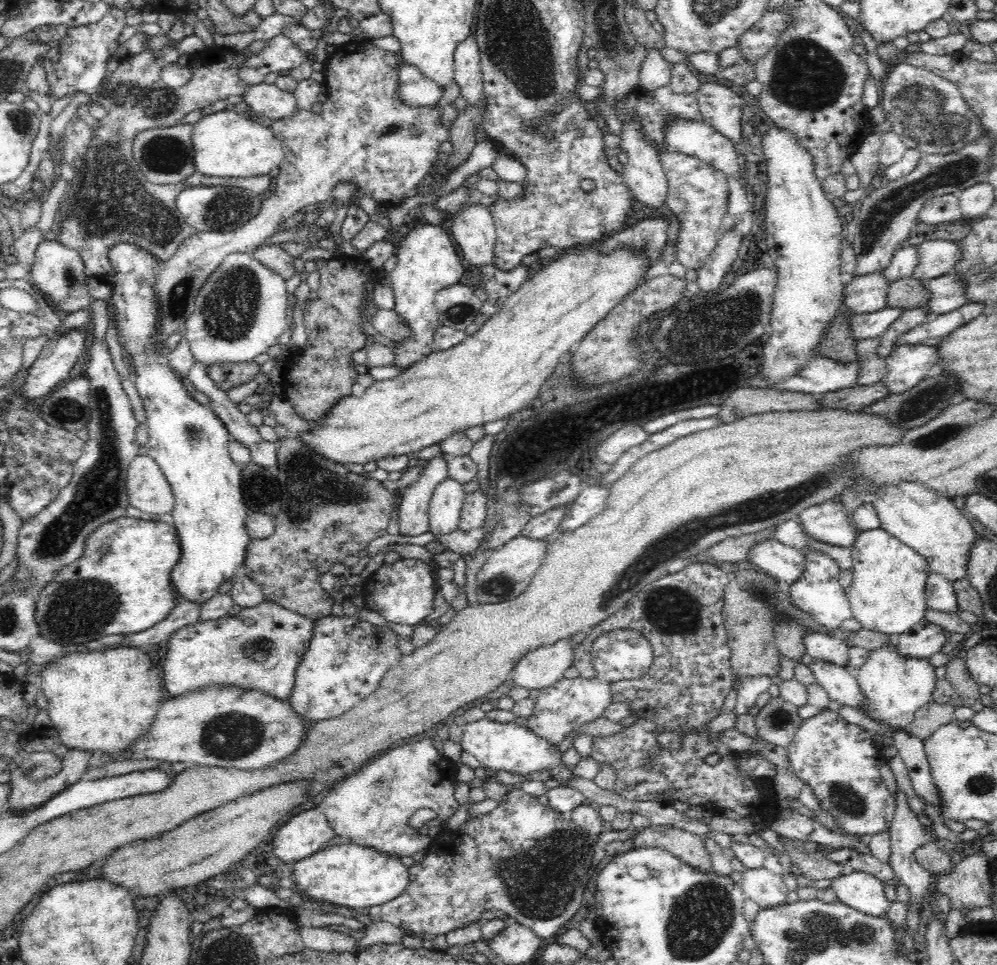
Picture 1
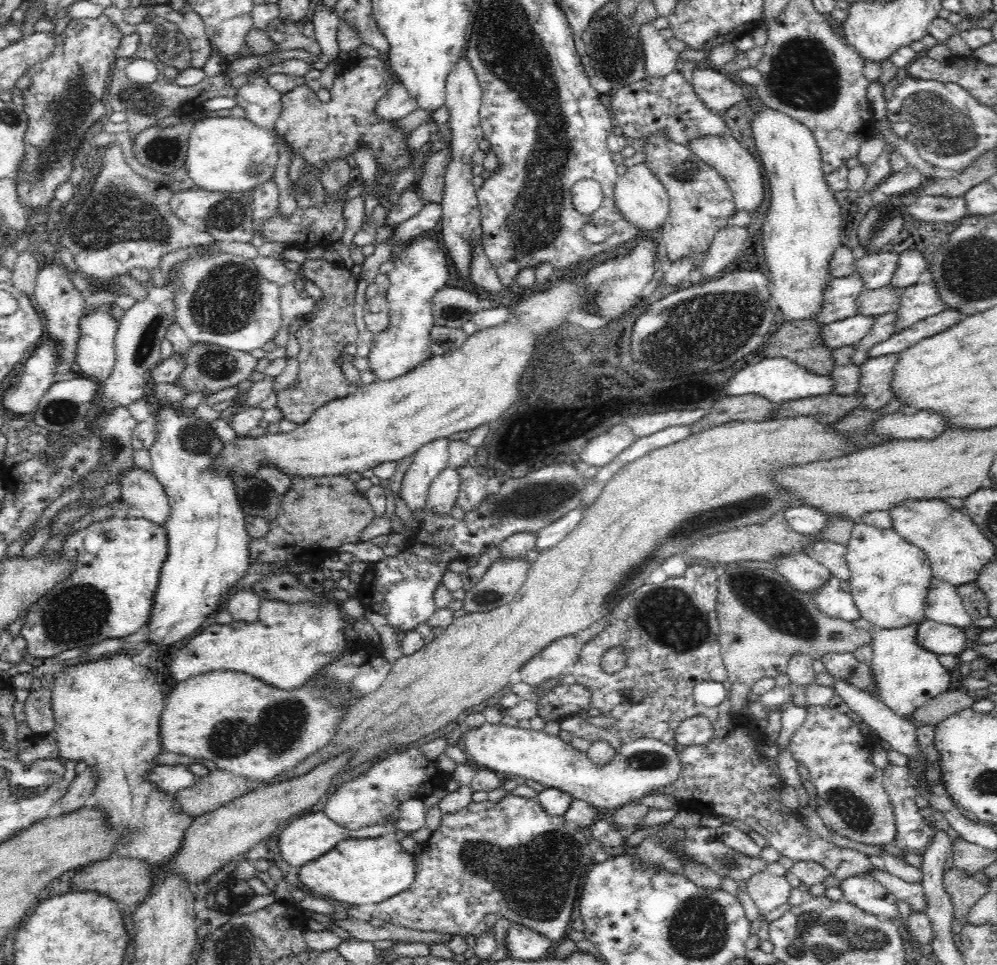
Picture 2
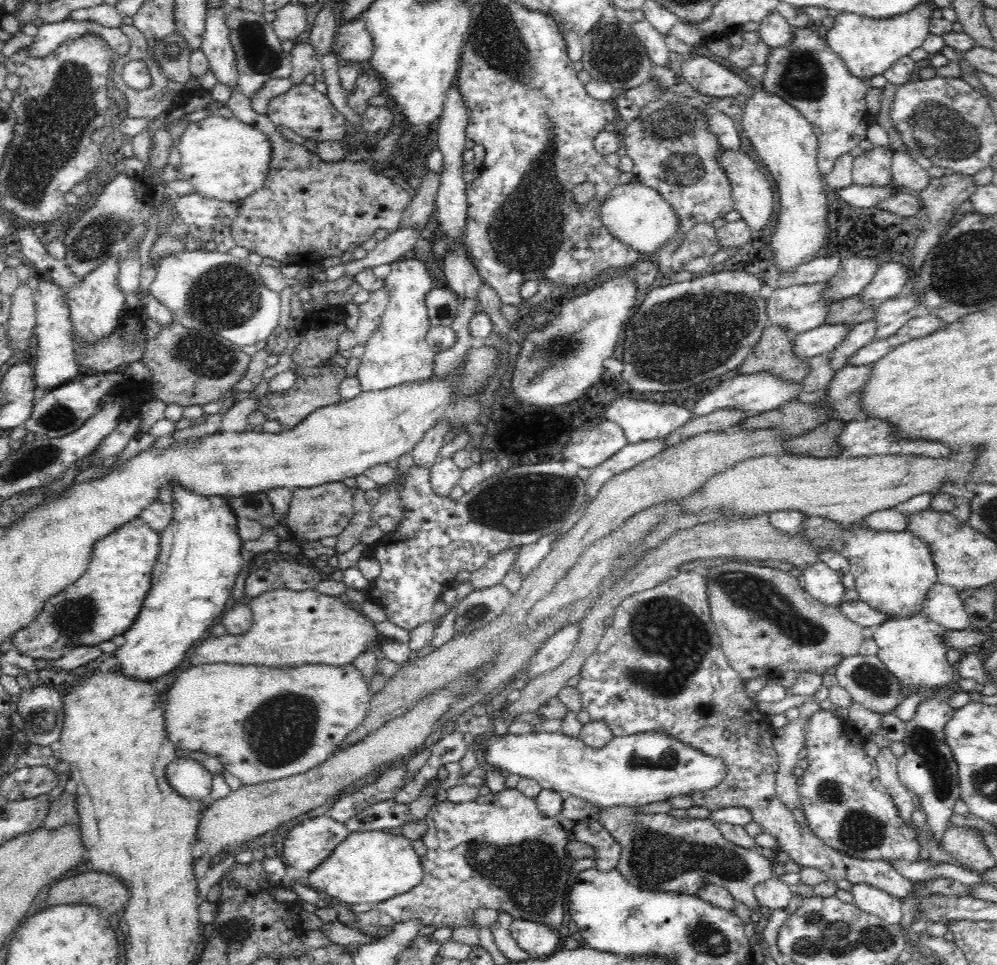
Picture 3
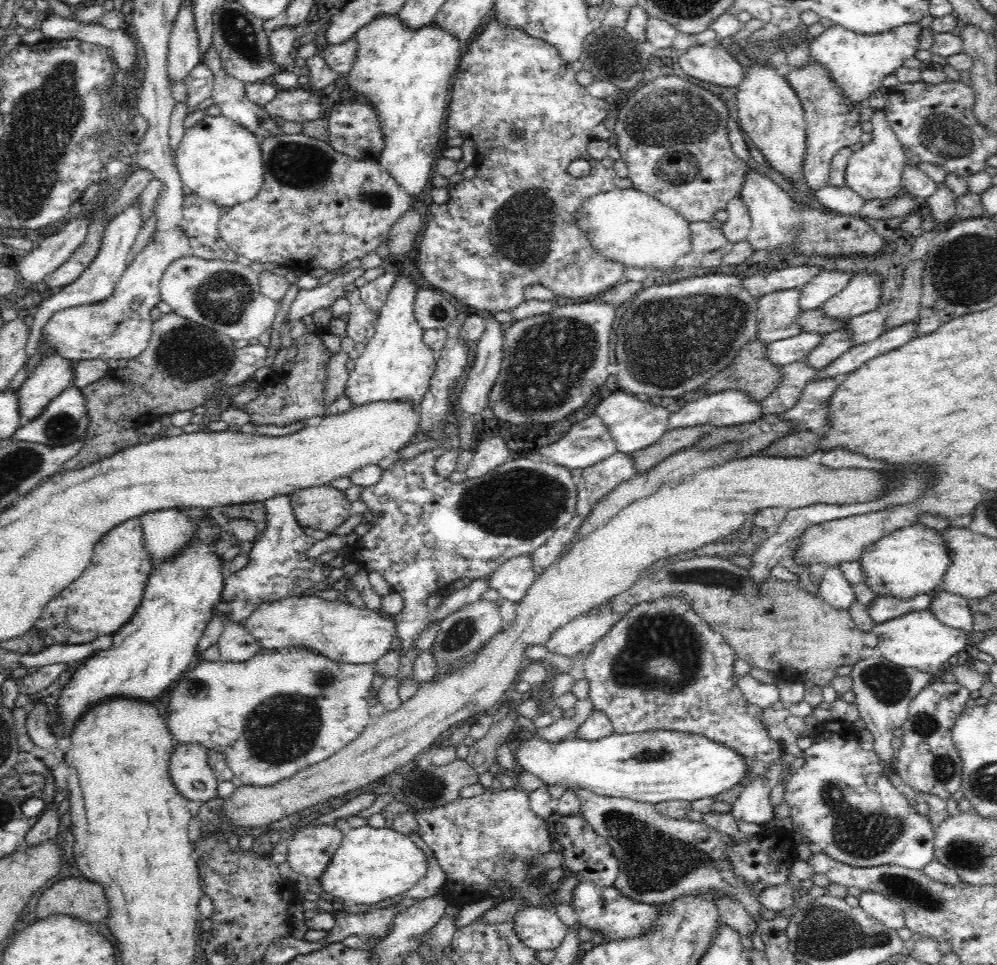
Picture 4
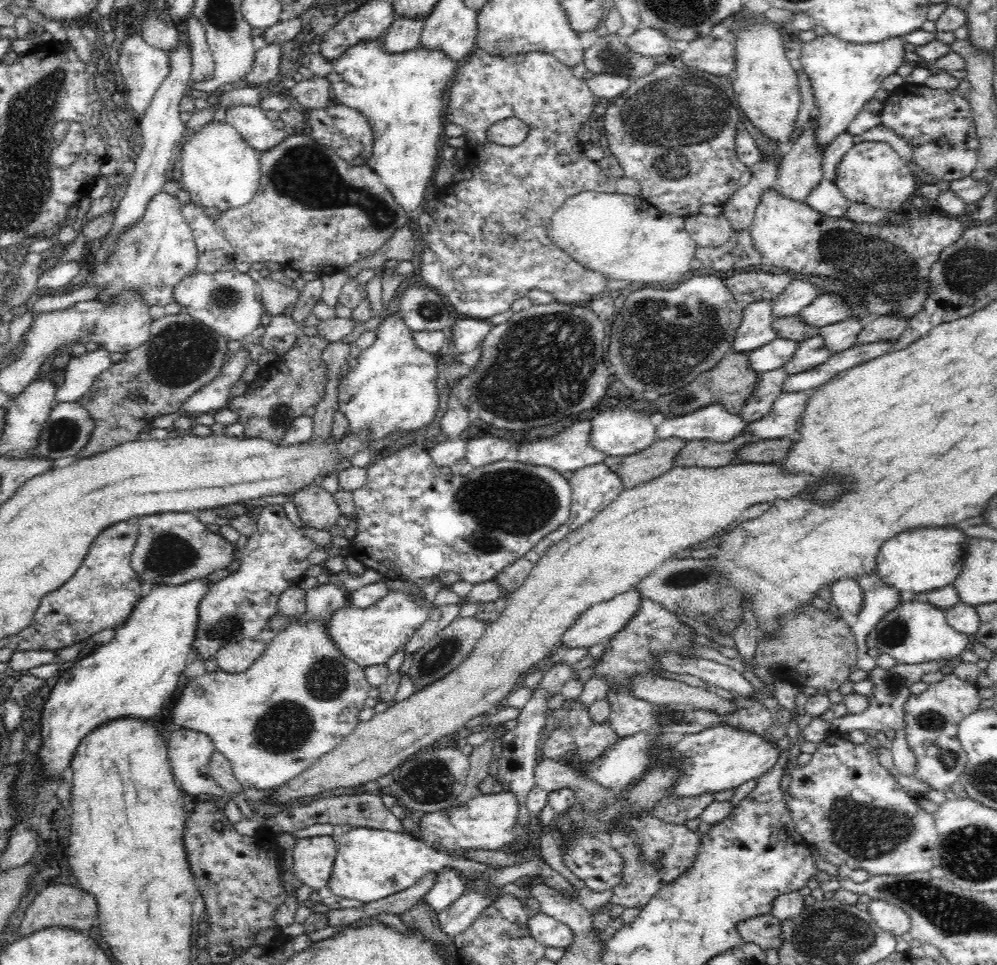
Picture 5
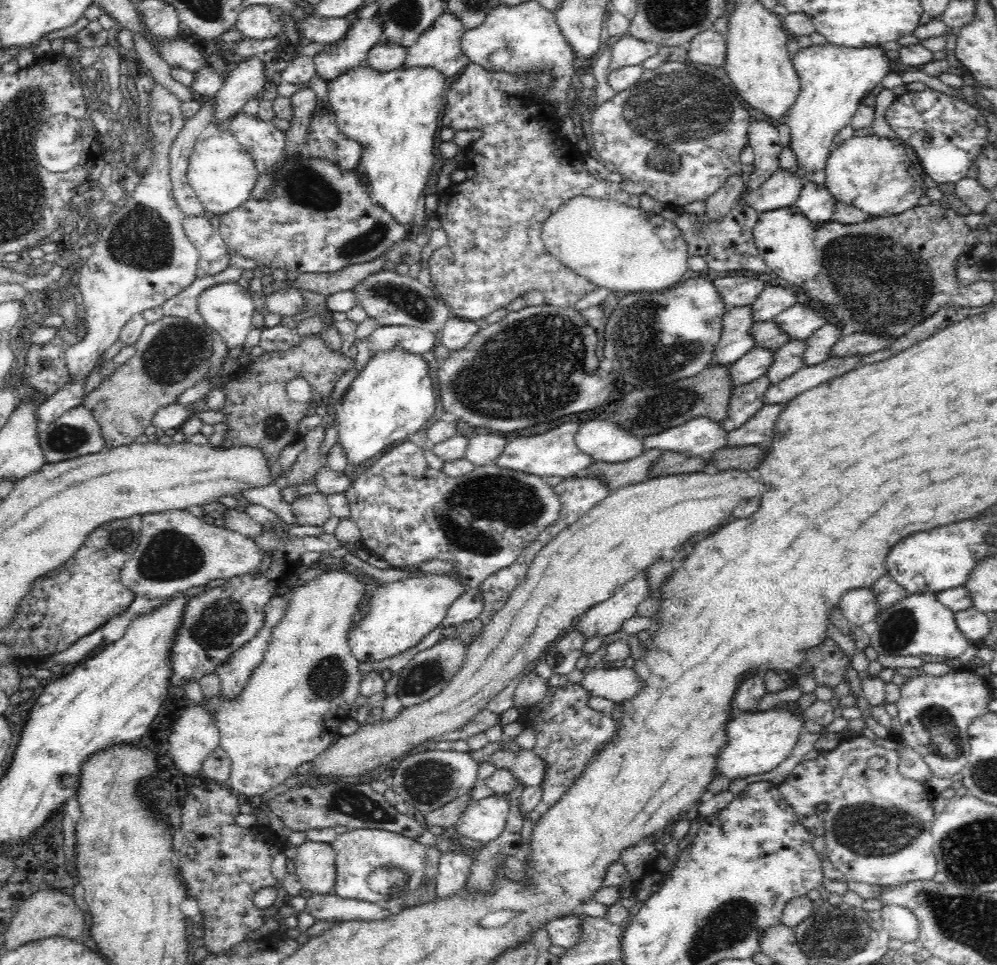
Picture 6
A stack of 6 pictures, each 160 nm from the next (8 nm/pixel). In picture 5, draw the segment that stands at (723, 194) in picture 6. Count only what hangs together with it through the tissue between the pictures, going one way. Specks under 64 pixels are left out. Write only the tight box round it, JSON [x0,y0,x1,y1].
[684,211,733,247]

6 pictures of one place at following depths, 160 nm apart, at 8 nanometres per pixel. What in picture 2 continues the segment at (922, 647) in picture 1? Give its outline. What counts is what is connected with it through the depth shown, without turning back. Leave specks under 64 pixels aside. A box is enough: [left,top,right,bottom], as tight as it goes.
[916,618,966,656]

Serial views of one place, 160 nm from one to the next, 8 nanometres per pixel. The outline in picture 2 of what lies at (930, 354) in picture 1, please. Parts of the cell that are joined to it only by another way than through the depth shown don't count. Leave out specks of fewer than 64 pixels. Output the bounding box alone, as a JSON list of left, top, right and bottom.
[856,353,898,408]

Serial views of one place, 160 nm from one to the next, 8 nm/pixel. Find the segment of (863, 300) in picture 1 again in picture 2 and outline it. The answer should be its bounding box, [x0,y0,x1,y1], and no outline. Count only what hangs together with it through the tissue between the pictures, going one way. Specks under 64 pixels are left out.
[812,272,865,326]

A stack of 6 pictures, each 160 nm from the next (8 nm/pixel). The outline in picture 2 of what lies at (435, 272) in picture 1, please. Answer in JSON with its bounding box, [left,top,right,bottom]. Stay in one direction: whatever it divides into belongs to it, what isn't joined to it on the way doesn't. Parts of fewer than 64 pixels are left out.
[368,234,450,381]

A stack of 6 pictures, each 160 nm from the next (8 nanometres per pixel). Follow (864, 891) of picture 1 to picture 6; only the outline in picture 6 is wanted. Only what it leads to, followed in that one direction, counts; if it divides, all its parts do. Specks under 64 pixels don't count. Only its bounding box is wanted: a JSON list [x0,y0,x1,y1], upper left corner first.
[880,904,919,943]

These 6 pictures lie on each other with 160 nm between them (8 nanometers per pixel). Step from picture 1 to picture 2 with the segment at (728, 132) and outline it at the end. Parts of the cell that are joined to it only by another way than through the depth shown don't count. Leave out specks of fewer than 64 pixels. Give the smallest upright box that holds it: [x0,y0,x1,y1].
[688,66,742,114]

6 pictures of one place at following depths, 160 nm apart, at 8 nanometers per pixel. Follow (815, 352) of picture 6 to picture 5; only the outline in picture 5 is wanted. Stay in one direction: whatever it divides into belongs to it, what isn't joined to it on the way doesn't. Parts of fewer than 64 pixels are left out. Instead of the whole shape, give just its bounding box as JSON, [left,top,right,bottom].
[818,318,867,354]

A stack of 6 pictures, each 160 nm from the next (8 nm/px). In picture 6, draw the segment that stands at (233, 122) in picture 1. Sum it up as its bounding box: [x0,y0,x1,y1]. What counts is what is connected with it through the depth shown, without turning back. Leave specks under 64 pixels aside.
[189,129,259,217]

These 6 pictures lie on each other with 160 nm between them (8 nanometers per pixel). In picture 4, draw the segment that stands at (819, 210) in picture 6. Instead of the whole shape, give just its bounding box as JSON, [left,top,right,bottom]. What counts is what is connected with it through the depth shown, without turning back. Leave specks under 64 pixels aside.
[814,186,865,215]

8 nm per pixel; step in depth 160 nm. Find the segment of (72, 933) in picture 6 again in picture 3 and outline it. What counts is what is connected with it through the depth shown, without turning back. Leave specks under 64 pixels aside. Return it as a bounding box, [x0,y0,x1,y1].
[48,871,128,914]

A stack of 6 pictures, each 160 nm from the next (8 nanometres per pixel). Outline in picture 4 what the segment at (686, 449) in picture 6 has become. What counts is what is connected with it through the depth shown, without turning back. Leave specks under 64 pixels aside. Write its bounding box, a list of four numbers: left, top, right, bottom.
[668,389,762,430]

